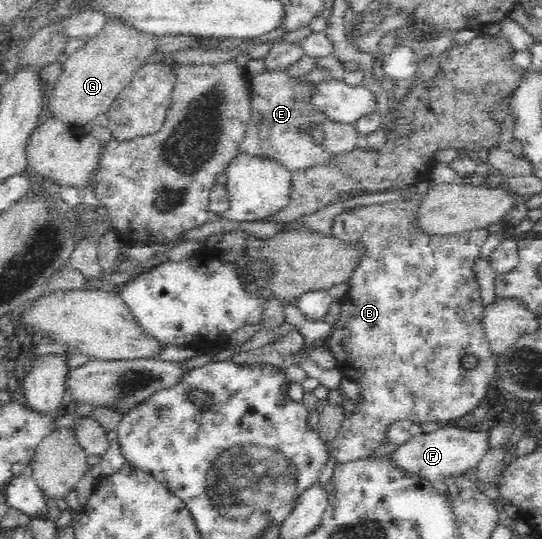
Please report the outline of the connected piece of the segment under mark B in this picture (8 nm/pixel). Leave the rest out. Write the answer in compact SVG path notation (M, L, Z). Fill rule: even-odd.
M402 199L402 200L396 200L396 201L389 201L386 203L379 203L364 207L357 207L351 210L348 210L347 212L340 213L336 219L334 219L334 224L331 229L331 234L336 235L338 238L341 238L343 241L353 241L353 242L362 242L363 245L366 246L366 250L368 250L368 253L366 253L365 256L362 257L362 261L360 261L360 267L356 269L356 273L354 273L354 277L348 281L348 290L343 295L343 297L340 299L341 302L341 311L338 319L334 321L334 329L332 329L332 335L328 336L325 341L325 345L328 346L328 349L333 353L336 361L335 367L338 368L346 378L350 378L354 381L356 381L360 387L360 393L358 397L358 401L356 404L356 408L354 410L354 413L344 420L344 423L342 423L338 435L330 442L331 446L331 454L334 459L336 459L338 464L341 463L348 463L349 461L356 461L361 457L366 457L370 454L372 449L378 449L378 447L382 447L382 445L385 444L384 439L386 439L386 433L388 432L388 427L393 424L394 421L402 421L402 420L410 420L414 421L416 423L430 423L430 422L437 422L439 424L446 424L448 423L448 419L458 419L458 417L462 417L462 415L466 415L466 413L470 413L474 407L478 407L480 403L482 403L482 399L486 397L486 391L488 391L488 387L490 387L490 381L494 379L494 373L496 373L496 355L491 350L490 344L488 343L488 340L486 339L485 333L483 332L483 327L481 324L481 319L483 316L484 311L484 303L482 302L482 295L480 295L479 292L479 282L475 280L475 274L474 271L472 271L472 268L474 266L474 263L478 257L480 257L480 247L484 245L486 242L489 232L487 229L474 229L471 231L464 231L462 233L450 233L450 234L428 234L426 233L420 226L420 220L418 220L418 206L412 204L410 199ZM464 357L474 357L476 359L476 367L470 367L470 370L468 373L464 373L462 370L462 367L460 367L460 363L462 363L462 359Z

